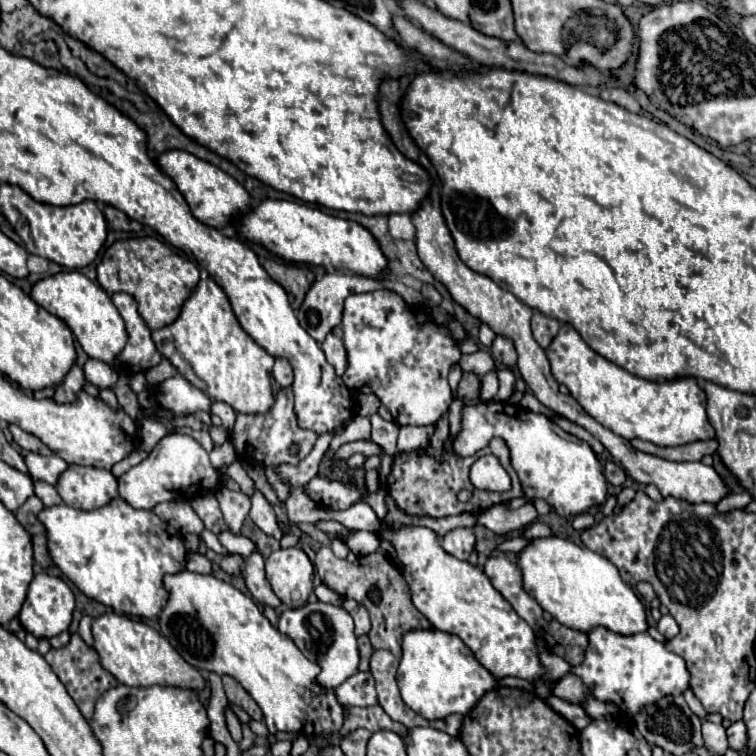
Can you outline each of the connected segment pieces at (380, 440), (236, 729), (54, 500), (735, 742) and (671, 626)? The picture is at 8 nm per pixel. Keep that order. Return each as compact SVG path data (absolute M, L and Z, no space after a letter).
M378 413L370 417L372 421L372 441L378 443L384 453L396 455L396 439L398 439L398 425L392 421L384 421Z
M226 707L226 725L228 725L228 731L232 735L232 739L238 743L242 739L242 731L240 731L240 721L238 717L232 713L230 707Z
M34 481L34 487L36 487L36 497L46 505L46 507L52 507L52 505L60 505L62 503L62 497L58 495L56 487L48 485L48 483L42 483L42 481Z
M742 721L732 723L726 729L726 737L728 737L728 745L732 749L736 749L738 753L744 753L744 747L746 747L746 727L744 727Z
M664 615L660 621L658 621L658 631L666 637L666 639L672 639L678 635L678 623L674 621L672 615Z

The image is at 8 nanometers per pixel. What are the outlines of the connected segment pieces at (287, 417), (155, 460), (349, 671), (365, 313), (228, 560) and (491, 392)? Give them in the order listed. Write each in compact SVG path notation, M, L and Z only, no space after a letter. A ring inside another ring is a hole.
M288 387L288 389L280 389L280 391L276 393L274 407L272 407L268 413L254 413L254 415L242 415L242 413L240 413L238 419L236 419L236 425L234 425L234 429L232 429L230 439L232 439L232 445L234 445L234 449L236 449L236 453L238 453L238 457L240 457L242 461L248 461L248 463L252 463L252 465L262 465L262 467L266 469L266 477L268 477L270 485L274 487L278 499L280 499L280 501L286 501L288 495L290 495L290 491L288 491L288 485L282 483L280 477L276 475L276 467L278 467L280 463L296 465L300 459L304 459L304 457L312 451L312 447L314 447L318 435L316 435L314 431L304 431L304 429L298 427L296 415L294 415L292 389ZM292 445L298 445L298 447L300 447L296 455L290 453L290 447L292 447Z
M174 431L164 435L142 463L138 463L124 477L120 477L118 485L120 485L120 497L128 505L150 511L164 501L192 499L196 495L214 493L220 487L220 473L212 469L208 453L194 437Z
M316 599L296 609L288 607L280 613L278 631L288 635L296 643L296 647L304 653L306 659L312 659L312 663L320 665L322 671L316 677L316 683L320 683L320 687L334 689L350 675L358 673L360 655L358 655L358 643L354 635L354 621L348 615L348 611L344 611L342 607L322 603Z
M372 291L350 295L344 305L344 347L348 355L348 365L342 375L342 381L348 389L356 393L374 393L380 403L392 413L398 425L434 425L450 407L452 391L448 387L448 373L454 361L460 361L460 347L456 339L452 339L448 327L438 325L434 321L426 321L424 325L416 323L416 313L408 307L408 303L394 291Z
M230 553L230 555L214 555L212 561L216 561L220 565L220 569L226 571L228 575L238 575L242 571L244 557L236 555L236 553Z
M490 371L486 375L480 377L480 399L482 401L490 401L494 399L498 391L498 379L496 379L496 371Z

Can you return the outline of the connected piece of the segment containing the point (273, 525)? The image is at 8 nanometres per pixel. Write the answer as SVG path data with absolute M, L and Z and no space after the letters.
M256 491L256 493L252 495L250 519L252 519L266 535L272 535L274 539L278 539L278 533L282 533L280 527L278 527L278 521L276 521L274 507L264 499L264 495L262 495L260 491Z

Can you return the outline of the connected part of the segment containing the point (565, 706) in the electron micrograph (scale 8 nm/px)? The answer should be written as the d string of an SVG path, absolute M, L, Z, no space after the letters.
M550 695L550 697L546 699L546 703L548 703L558 715L562 715L564 719L568 719L578 731L582 731L582 729L592 721L590 715L586 713L586 709L584 709L582 705L578 705L578 703L564 701L564 699L556 697L556 695Z

